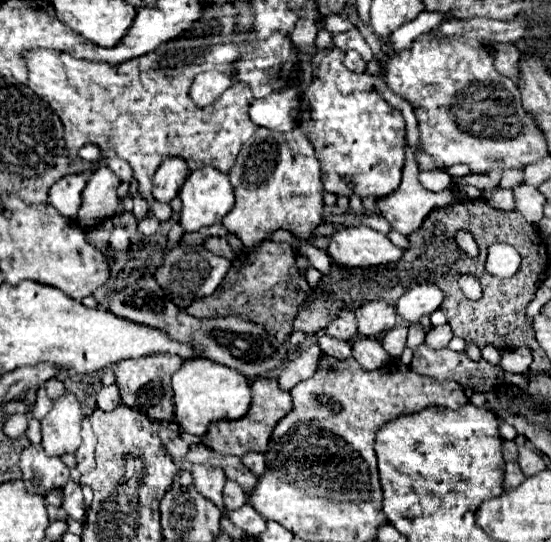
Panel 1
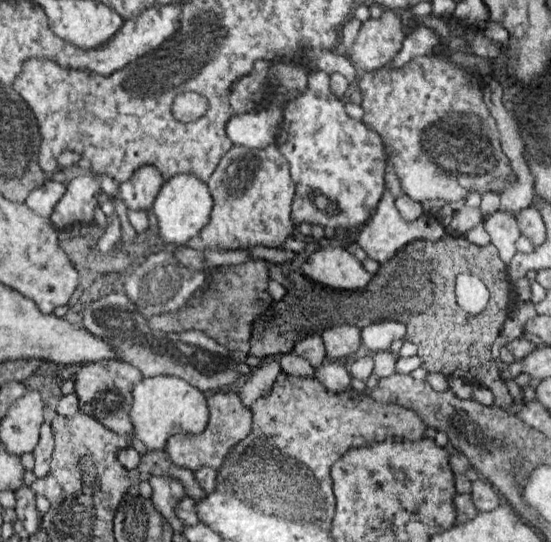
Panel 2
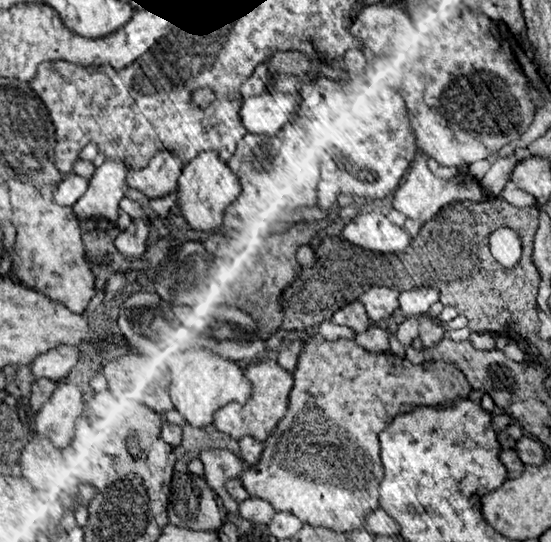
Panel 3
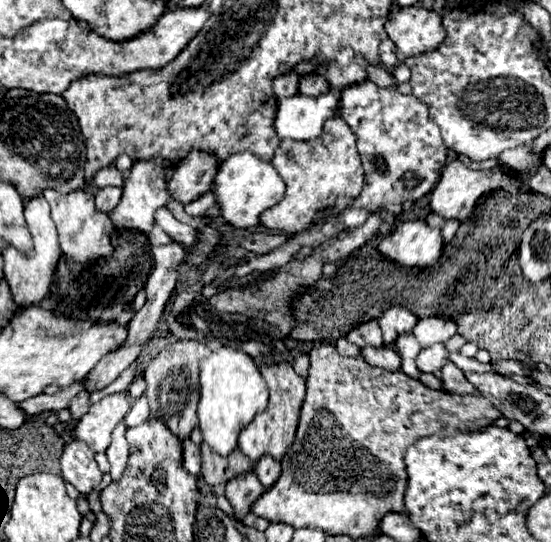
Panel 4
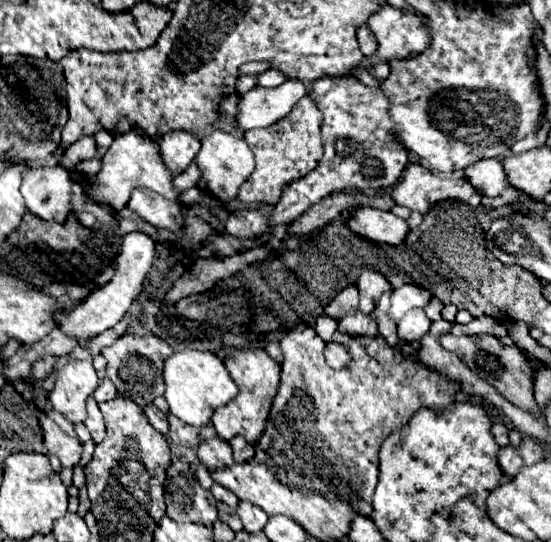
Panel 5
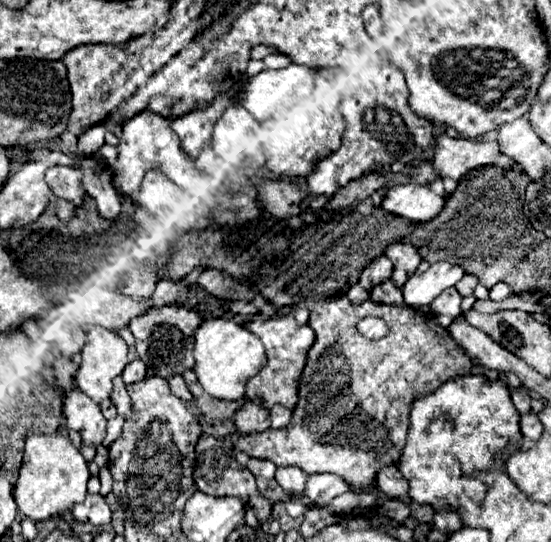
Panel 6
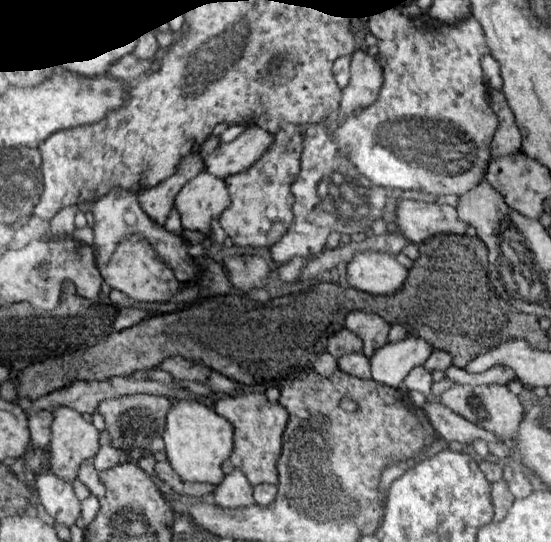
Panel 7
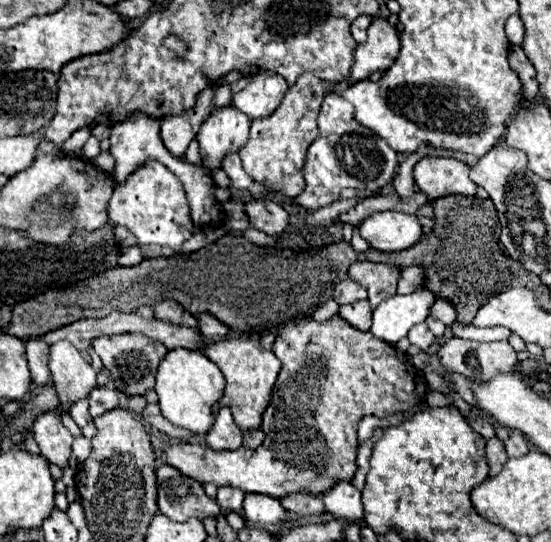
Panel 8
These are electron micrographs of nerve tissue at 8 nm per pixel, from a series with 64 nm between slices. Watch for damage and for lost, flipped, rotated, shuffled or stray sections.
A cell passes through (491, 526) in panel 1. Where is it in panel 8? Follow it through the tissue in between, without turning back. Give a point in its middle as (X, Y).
(535, 493)

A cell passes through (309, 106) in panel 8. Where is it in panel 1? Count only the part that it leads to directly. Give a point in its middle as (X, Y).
(277, 185)

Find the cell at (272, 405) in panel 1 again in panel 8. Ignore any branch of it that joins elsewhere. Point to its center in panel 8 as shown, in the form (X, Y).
(250, 371)

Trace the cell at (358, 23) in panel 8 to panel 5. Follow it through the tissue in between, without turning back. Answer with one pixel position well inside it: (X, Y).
(366, 39)

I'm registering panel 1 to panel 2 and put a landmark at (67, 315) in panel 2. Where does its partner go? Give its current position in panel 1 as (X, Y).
(100, 306)

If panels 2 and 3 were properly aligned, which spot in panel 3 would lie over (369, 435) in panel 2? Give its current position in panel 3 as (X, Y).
(414, 400)

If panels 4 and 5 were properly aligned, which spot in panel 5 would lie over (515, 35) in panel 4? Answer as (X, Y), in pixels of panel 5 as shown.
(509, 47)

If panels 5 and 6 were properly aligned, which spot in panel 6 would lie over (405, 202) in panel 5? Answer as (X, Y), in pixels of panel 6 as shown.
(436, 177)

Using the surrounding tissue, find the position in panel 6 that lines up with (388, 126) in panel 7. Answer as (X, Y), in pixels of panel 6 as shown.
(434, 57)

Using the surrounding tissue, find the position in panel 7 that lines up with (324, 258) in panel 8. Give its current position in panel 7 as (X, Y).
(315, 303)

